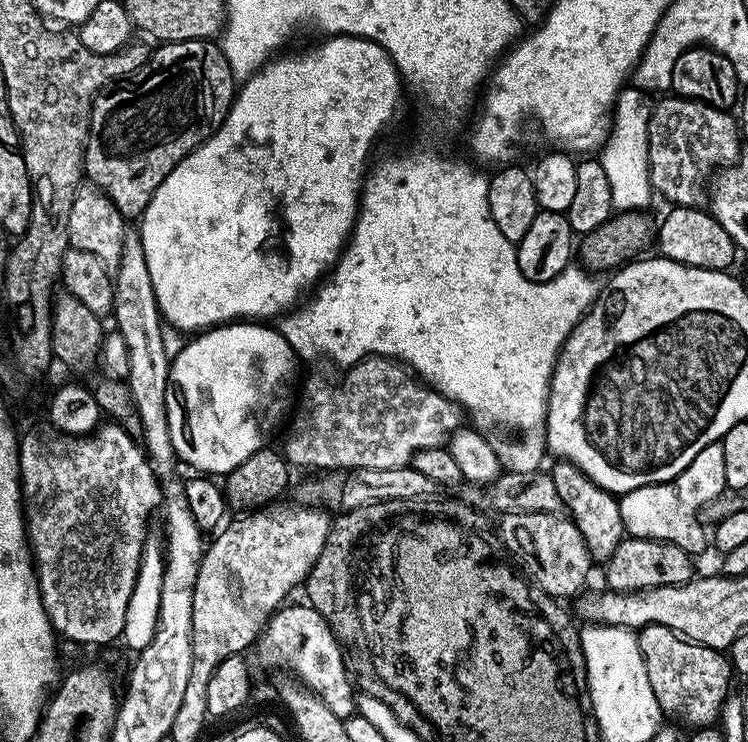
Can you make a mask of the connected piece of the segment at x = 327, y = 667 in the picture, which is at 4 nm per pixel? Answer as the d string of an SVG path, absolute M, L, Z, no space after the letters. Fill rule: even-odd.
M289 603L281 606L272 613L264 630L260 634L258 649L260 660L264 664L272 664L277 660L289 668L291 675L299 680L310 692L321 696L342 718L353 715L354 712L354 684L346 667L346 656L342 645L337 640L322 614L314 610L307 603ZM289 607L289 608L288 608Z

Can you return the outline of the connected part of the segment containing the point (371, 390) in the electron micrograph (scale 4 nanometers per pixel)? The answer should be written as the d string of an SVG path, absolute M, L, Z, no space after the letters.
M367 356L351 365L341 380L312 376L299 389L300 401L284 440L282 455L289 465L316 470L351 470L354 468L389 468L411 465L414 454L447 445L448 439L461 427L462 409L435 388L421 382L405 365L386 356Z

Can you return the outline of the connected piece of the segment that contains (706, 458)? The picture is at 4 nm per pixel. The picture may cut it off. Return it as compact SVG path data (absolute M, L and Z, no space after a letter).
M717 442L700 451L698 458L694 458L694 462L690 462L682 474L667 484L651 484L623 493L619 502L624 531L629 537L677 544L689 554L704 552L710 548L710 536L699 517L700 509L705 508L714 498L725 495L725 482L726 466L722 458L722 446Z

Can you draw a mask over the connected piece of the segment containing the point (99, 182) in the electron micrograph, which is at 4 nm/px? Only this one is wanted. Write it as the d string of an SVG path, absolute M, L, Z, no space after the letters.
M211 39L187 40L177 44L164 42L157 48L160 49L157 52L155 49L149 55L148 61L142 67L137 68L132 75L124 77L111 90L101 91L100 95L92 102L92 115L88 118L88 141L84 147L84 176L87 179L92 179L89 181L112 199L117 210L126 218L132 218L132 216L136 216L135 218L143 217L146 206L150 206L150 198L154 198L154 190L158 190L158 186L162 186L166 174L170 174L170 170L174 170L174 166L178 166L178 162L185 160L197 146L204 143L212 135L217 126L223 124L224 119L228 117L228 110L232 107L232 101L238 91L237 81L232 78L232 71L226 62L219 43L213 42Z

